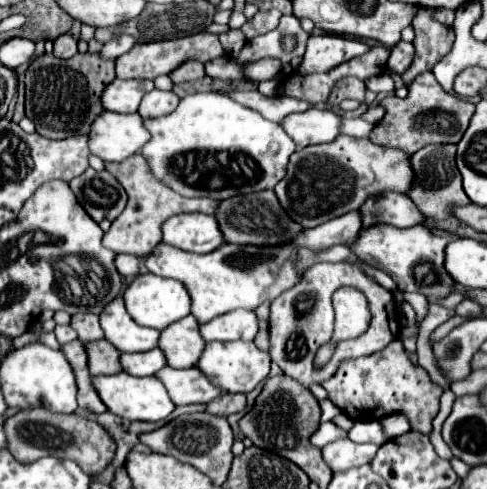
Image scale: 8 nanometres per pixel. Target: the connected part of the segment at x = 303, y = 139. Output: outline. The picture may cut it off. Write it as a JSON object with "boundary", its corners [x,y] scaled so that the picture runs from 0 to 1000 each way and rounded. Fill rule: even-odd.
{"boundary":[[[630,221],[630,229],[606,229],[577,245],[577,262],[606,286],[610,303],[626,303],[639,294],[680,290],[696,278],[700,241],[684,225]]]}

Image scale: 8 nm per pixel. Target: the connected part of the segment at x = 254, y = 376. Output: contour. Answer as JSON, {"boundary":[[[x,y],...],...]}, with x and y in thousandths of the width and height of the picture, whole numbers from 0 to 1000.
{"boundary":[[[425,699],[417,712],[417,732],[409,732],[409,753],[425,777],[441,785],[441,793],[458,793],[462,802],[515,802],[532,781],[552,769],[556,732],[548,720],[532,716],[520,699]]]}

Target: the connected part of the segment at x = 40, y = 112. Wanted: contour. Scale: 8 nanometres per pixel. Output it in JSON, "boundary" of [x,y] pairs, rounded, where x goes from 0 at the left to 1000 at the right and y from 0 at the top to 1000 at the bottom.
{"boundary":[[[92,106],[60,131],[51,151],[51,237],[84,278],[125,286],[150,274],[179,274],[191,241],[211,229],[207,188],[236,160],[236,123],[211,123],[203,106],[158,110],[142,123]]]}

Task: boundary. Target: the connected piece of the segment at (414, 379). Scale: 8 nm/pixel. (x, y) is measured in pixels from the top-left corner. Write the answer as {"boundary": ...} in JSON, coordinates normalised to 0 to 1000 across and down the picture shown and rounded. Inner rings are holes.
{"boundary":[[[819,691],[786,712],[786,720],[704,736],[688,769],[659,789],[671,798],[671,814],[725,859],[782,859],[786,851],[823,843],[836,851],[844,879],[869,888],[889,879],[885,863],[901,843],[901,814],[910,806],[910,793],[881,773],[873,753],[844,744]]]}

